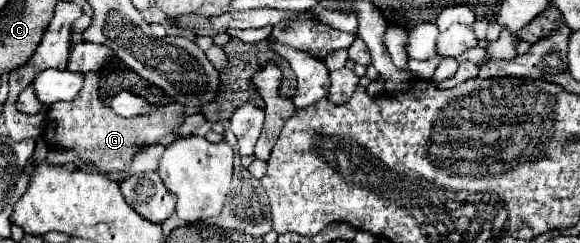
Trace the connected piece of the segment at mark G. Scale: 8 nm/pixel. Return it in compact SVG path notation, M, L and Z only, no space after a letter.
M98 72L84 74L84 88L72 102L54 102L48 108L46 122L44 122L44 140L54 142L52 148L62 148L74 152L74 156L84 166L94 166L102 172L120 172L124 174L118 184L128 180L128 170L132 164L132 158L146 146L158 144L160 138L174 132L184 122L184 106L182 104L166 104L156 106L154 112L134 116L134 118L122 118L118 116L110 106L106 106L100 100L98 94Z

